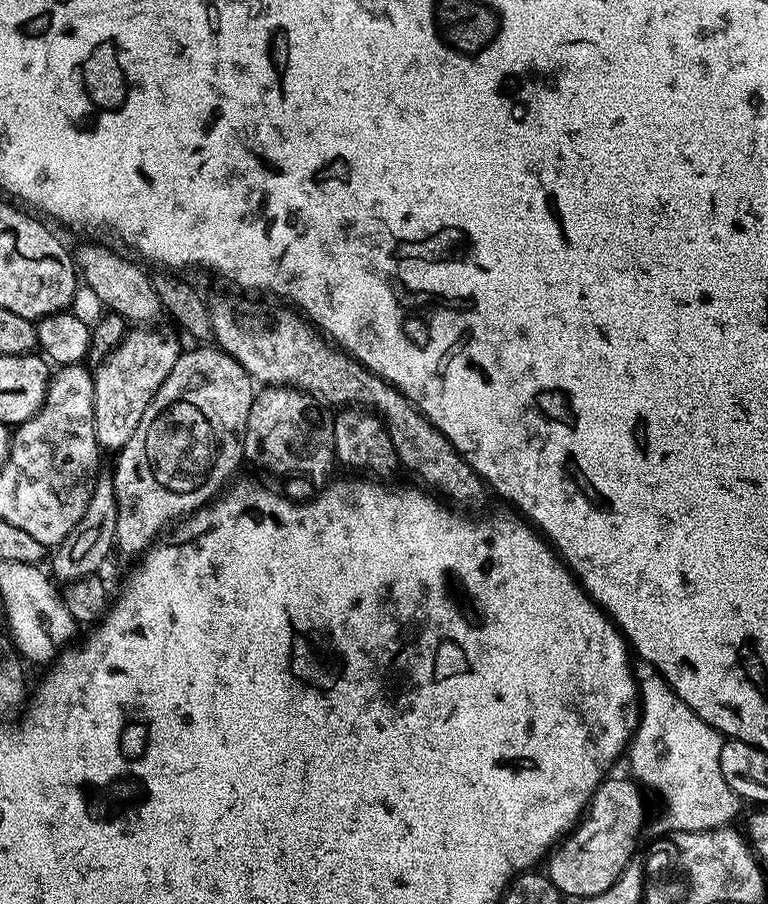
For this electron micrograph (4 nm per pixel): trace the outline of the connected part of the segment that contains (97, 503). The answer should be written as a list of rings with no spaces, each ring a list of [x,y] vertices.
[[[97,479],[92,484],[92,497],[86,506],[86,514],[78,518],[78,526],[66,534],[60,544],[55,545],[50,572],[61,585],[73,584],[75,580],[83,580],[85,576],[94,576],[101,571],[100,567],[108,560],[108,555],[114,552],[116,543],[116,519],[118,506],[116,505],[116,491],[111,479]]]

